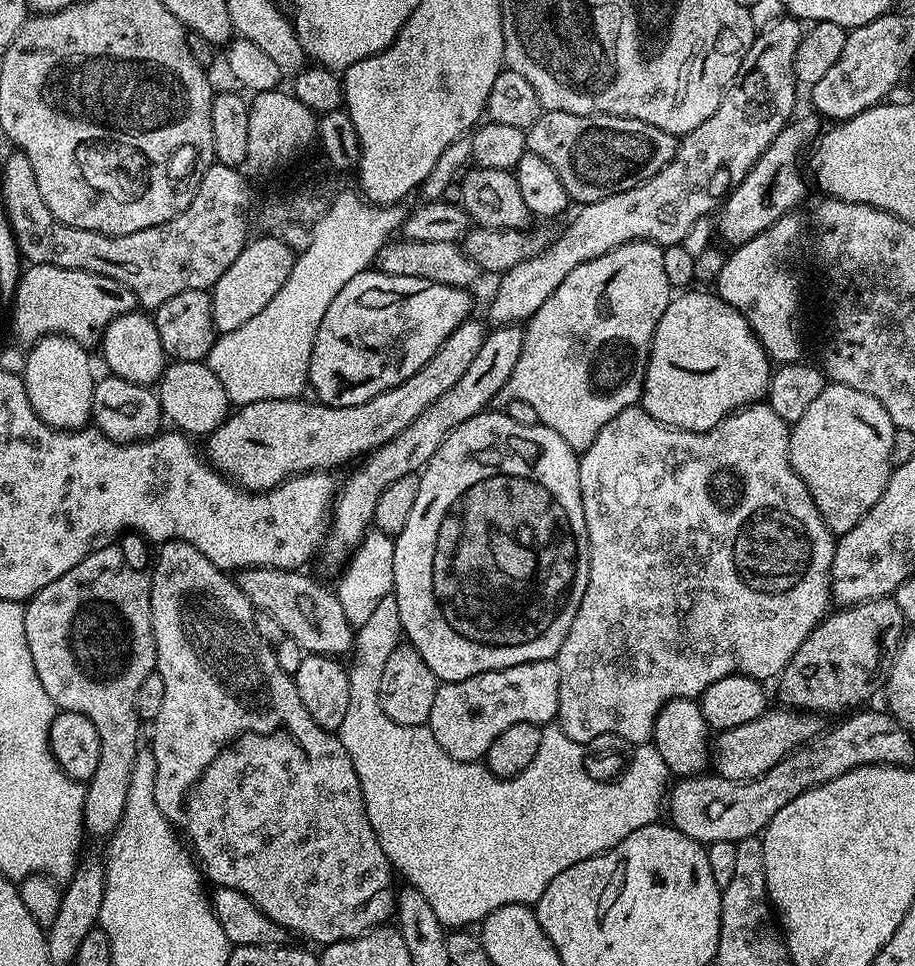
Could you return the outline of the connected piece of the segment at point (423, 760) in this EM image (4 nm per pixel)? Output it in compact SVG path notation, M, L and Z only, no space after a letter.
M395 595L382 598L382 602L378 602L377 608L374 609L374 614L370 614L369 620L360 628L355 629L354 657L356 656L356 661L350 664L348 668L350 706L346 706L346 718L342 718L342 726L338 729L338 735L342 746L346 746L346 754L350 754L350 762L354 762L354 770L358 774L358 782L362 786L364 805L366 806L366 814L370 818L370 826L382 846L382 854L386 854L386 858L391 862L393 869L398 867L399 864L468 864L470 926L479 925L494 910L498 910L502 906L510 906L511 902L508 900L508 896L532 896L532 888L540 888L540 880L548 880L548 872L562 874L562 870L570 870L570 866L618 846L618 842L622 842L622 838L626 838L626 834L634 834L634 830L642 830L642 826L657 823L659 816L656 815L659 812L661 815L662 805L665 803L666 793L670 787L670 773L666 762L662 762L662 754L658 754L655 744L651 742L635 745L628 767L625 768L619 780L607 784L606 782L598 782L594 778L590 778L590 774L586 774L584 745L574 742L574 738L566 738L566 734L560 729L559 723L553 722L541 731L538 754L534 754L534 762L530 762L530 766L526 766L526 770L522 770L522 774L518 774L509 780L503 780L493 774L483 763L475 760L450 758L450 754L446 754L446 750L442 750L438 746L438 742L434 742L434 734L427 726L423 724L402 726L398 722L386 718L386 714L380 705L382 666L386 666L386 658L390 658L390 654L394 654L394 650L401 647L403 636L402 614L398 614L398 602Z

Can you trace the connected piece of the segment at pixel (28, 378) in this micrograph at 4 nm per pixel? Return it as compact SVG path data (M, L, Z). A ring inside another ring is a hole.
M43 336L27 349L23 382L34 414L52 428L75 430L92 419L92 399L97 377L92 376L89 349L65 336Z

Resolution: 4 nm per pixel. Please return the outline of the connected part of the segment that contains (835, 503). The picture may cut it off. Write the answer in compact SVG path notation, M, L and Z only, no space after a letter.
M829 383L814 398L814 403L807 408L806 414L791 425L788 434L788 457L792 468L800 475L810 490L810 498L814 498L814 506L818 506L818 514L826 522L826 526L837 537L846 535L882 498L888 480L892 477L894 459L892 447L896 444L898 429L892 423L890 414L878 402L878 398L870 398L870 394L862 394L862 390L854 390L845 384Z

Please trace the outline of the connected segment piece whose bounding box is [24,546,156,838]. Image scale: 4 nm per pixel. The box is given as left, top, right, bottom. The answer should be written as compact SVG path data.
M109 546L82 558L74 570L62 574L50 586L27 601L24 610L26 622L26 646L30 646L30 658L42 682L42 690L50 694L57 709L82 714L94 722L98 730L100 757L98 770L87 780L84 790L84 831L89 837L107 838L116 831L126 806L126 790L130 786L130 774L136 761L142 721L135 710L135 698L146 676L156 671L156 643L152 633L150 610L151 575L139 572L128 564L124 552L117 546Z

